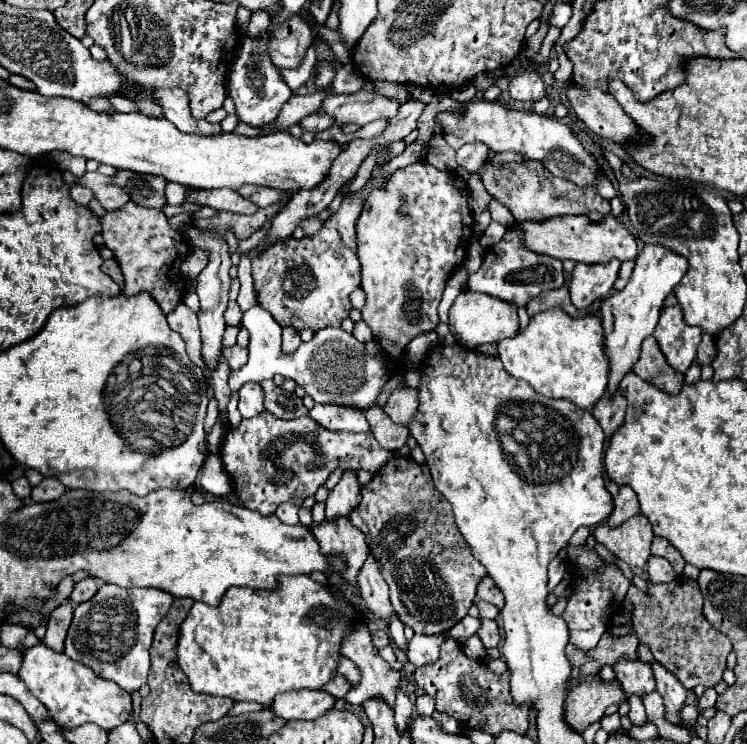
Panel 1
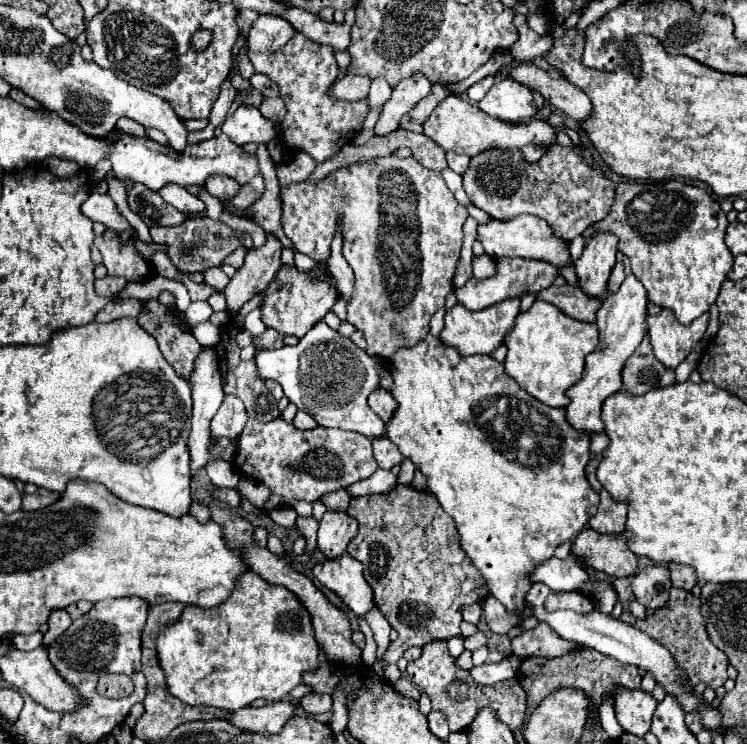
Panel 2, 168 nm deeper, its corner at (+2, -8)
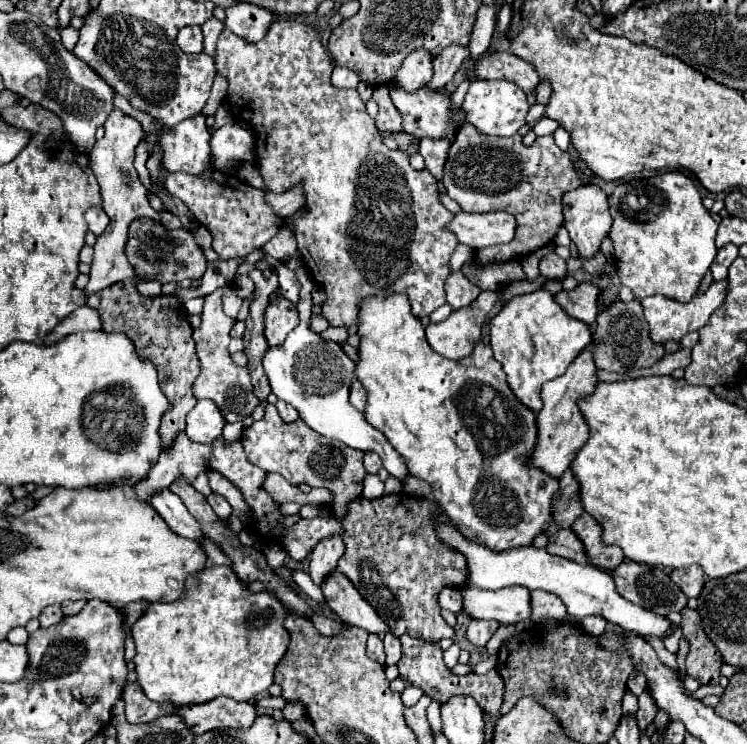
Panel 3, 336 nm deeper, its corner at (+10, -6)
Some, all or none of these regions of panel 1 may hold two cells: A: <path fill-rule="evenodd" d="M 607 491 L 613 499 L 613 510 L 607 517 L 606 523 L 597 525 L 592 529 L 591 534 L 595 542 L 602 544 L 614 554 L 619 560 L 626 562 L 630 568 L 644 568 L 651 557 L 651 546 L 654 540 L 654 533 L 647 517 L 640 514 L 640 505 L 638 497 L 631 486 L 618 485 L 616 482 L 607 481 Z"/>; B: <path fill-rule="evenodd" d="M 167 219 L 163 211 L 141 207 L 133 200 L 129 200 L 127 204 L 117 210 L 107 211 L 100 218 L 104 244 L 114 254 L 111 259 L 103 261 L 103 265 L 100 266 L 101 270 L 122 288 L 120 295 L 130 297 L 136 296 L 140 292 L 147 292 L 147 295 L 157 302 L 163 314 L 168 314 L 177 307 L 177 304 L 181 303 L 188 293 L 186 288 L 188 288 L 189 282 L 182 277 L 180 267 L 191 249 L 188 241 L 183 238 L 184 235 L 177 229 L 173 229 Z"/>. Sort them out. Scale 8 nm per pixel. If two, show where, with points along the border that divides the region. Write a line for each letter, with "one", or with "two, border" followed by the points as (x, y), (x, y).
A: two, border (639, 514), (636, 513), (615, 527), (609, 526), (606, 522)
B: two, border (113, 257), (116, 259), (122, 273), (123, 287)

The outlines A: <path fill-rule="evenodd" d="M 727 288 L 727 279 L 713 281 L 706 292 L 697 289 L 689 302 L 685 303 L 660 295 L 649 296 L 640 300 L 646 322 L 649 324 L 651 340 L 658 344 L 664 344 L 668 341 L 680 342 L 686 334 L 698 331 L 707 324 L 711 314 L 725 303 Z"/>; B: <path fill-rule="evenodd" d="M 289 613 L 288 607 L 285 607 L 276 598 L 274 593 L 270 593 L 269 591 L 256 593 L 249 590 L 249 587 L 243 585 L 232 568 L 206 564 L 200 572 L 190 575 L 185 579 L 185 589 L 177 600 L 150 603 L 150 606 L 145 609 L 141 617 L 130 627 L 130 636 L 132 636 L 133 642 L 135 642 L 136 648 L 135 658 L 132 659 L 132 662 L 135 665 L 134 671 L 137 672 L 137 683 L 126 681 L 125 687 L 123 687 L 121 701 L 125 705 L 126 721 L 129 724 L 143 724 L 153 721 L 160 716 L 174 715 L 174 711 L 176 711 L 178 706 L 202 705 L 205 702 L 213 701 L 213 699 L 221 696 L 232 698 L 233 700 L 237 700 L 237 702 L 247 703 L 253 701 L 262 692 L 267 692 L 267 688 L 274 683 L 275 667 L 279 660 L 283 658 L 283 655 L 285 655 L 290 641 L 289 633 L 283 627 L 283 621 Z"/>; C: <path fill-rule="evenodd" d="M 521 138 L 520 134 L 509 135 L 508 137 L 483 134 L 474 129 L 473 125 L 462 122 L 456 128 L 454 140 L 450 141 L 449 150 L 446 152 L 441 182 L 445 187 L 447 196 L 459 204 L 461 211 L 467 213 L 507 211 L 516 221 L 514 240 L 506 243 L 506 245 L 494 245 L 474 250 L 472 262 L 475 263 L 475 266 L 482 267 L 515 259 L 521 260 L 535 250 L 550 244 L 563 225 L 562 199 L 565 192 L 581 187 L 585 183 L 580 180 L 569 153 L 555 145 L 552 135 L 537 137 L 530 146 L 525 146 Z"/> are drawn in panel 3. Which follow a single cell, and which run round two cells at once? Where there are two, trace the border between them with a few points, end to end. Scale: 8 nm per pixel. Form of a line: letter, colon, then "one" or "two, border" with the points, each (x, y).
A: one
B: two, border (137, 682), (144, 694), (150, 699), (154, 701), (170, 701), (177, 707)
C: one

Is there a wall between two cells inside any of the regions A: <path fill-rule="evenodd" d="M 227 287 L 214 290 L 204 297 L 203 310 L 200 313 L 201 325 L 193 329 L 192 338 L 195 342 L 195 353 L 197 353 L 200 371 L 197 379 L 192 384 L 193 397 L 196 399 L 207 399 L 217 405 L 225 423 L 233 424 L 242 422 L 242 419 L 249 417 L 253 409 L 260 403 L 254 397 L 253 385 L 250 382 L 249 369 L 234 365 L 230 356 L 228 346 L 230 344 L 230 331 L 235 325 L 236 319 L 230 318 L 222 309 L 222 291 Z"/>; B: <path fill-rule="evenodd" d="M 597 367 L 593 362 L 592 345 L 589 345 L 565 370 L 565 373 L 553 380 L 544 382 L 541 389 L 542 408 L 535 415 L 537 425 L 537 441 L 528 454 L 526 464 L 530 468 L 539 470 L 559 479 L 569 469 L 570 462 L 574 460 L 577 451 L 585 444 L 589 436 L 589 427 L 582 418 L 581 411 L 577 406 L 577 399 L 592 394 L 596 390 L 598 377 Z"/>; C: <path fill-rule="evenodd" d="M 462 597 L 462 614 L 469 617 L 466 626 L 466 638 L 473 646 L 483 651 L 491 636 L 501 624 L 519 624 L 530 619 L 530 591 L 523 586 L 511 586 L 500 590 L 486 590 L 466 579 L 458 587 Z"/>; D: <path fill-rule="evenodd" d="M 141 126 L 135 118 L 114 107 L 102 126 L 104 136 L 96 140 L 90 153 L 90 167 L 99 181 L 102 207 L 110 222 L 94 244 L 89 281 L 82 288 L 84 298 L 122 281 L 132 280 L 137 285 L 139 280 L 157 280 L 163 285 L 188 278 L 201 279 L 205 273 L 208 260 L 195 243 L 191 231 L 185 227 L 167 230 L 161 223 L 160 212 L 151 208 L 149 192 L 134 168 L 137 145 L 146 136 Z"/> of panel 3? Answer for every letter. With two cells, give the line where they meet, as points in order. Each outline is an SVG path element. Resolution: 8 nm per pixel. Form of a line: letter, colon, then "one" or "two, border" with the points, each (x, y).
A: one
B: one
C: two, border (470, 621), (495, 620), (499, 625)
D: two, border (161, 224), (154, 218), (142, 216), (128, 226), (124, 253), (133, 270), (132, 279)

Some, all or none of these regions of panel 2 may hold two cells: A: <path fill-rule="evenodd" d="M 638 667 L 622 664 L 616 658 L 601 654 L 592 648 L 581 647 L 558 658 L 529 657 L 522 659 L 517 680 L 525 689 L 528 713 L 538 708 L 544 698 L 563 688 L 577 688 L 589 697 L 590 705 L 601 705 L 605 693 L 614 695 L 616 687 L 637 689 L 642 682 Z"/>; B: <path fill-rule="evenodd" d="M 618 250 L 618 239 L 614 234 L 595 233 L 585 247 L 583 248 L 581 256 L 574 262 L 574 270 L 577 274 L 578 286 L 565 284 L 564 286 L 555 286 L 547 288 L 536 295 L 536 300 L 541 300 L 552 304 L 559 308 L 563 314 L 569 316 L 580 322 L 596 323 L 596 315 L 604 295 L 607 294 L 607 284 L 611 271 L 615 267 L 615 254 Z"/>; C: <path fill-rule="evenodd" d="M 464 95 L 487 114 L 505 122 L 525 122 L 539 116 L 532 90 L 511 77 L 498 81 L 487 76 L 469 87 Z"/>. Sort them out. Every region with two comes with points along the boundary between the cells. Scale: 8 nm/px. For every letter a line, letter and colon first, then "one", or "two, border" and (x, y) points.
A: one
B: two, border (578, 286), (589, 296), (600, 296), (602, 298)
C: two, border (495, 80), (486, 92), (477, 102)

